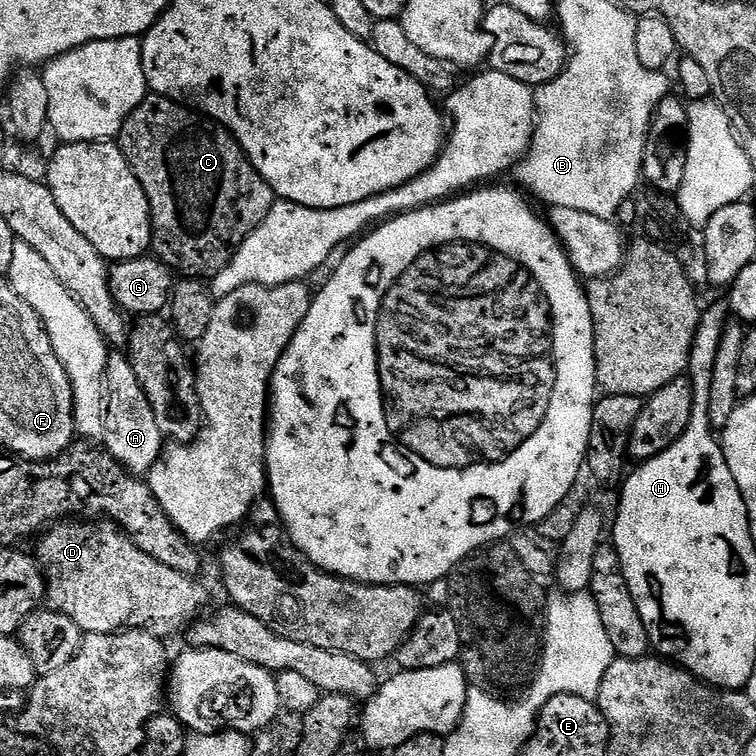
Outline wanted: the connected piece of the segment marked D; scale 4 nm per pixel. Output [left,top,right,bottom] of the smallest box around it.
[38,518,208,638]

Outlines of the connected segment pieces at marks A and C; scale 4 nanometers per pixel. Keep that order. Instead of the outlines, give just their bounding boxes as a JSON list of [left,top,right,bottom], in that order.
[[103,350,165,474],[118,94,278,277]]

